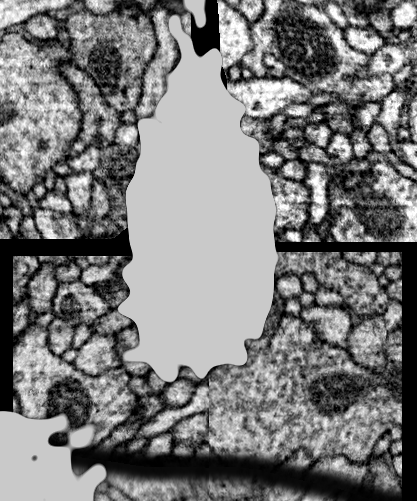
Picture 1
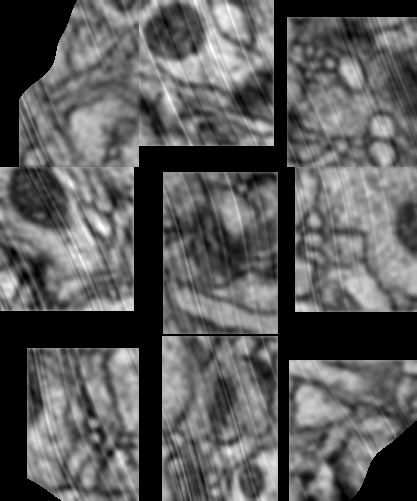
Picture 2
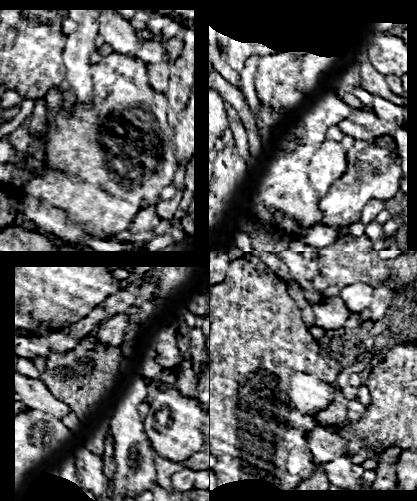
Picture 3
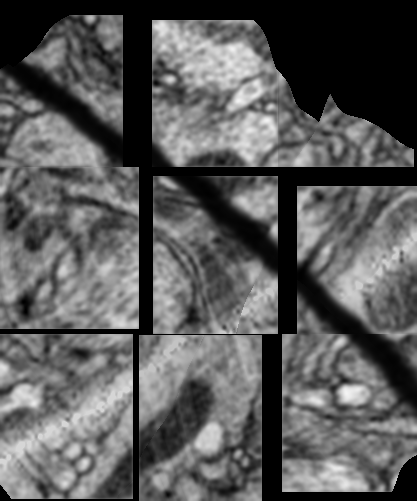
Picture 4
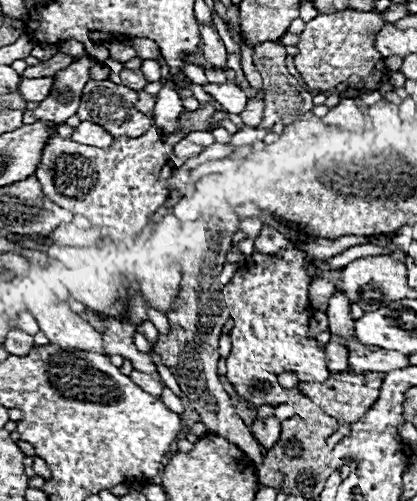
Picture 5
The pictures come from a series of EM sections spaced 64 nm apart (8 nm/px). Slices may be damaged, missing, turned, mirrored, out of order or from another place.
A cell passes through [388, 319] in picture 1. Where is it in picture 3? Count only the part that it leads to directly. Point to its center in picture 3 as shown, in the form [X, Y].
[339, 475]

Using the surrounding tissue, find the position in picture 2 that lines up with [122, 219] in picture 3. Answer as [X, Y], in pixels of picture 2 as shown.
[98, 245]

